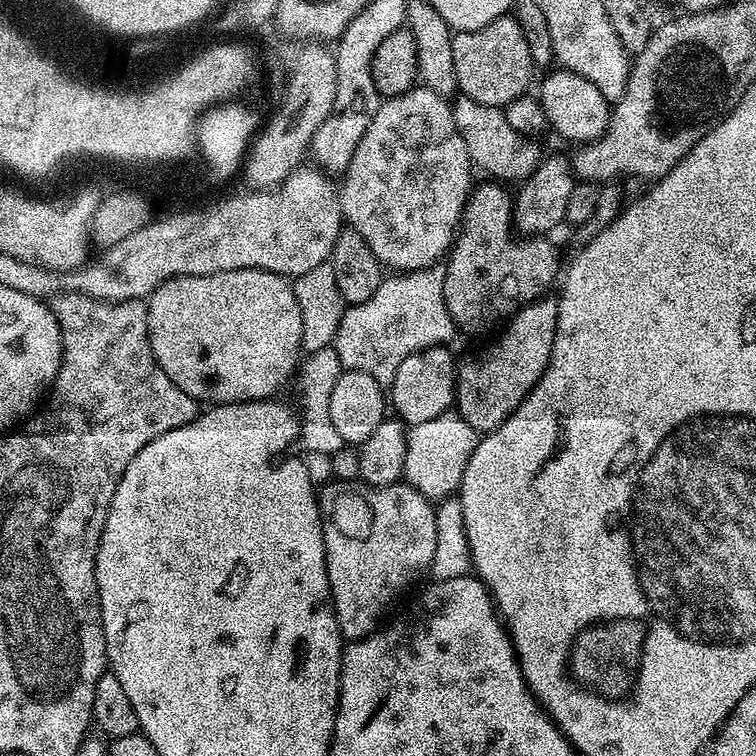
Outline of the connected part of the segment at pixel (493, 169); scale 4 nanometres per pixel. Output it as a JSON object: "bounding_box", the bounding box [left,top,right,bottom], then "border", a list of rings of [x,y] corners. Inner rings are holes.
{"bounding_box":[452,94,542,182],"border":[[[463,94],[455,97],[452,104],[452,117],[456,133],[466,142],[468,159],[472,161],[477,169],[489,172],[489,177],[500,182],[506,180],[516,180],[523,182],[525,178],[539,166],[542,159],[542,151],[536,145],[537,141],[531,136],[523,136],[506,122],[503,108],[494,106],[482,106],[474,102],[474,98]],[[497,176],[497,177],[496,177]]]}

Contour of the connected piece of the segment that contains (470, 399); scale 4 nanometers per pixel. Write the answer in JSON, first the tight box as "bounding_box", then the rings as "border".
{"bounding_box":[454,299,558,433],"border":[[[550,299],[535,300],[517,310],[507,321],[508,329],[485,352],[459,361],[454,408],[478,433],[500,428],[542,378],[554,350],[558,326],[558,303]]]}

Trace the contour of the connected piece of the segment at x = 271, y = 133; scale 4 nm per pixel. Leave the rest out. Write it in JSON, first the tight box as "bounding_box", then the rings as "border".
{"bounding_box":[242,42,338,190],"border":[[[308,42],[301,48],[304,49],[292,60],[292,68],[290,66],[287,69],[284,96],[275,105],[277,106],[276,113],[269,120],[267,117],[266,123],[256,132],[243,159],[242,177],[244,176],[249,189],[267,190],[269,188],[279,188],[291,172],[295,172],[297,168],[305,163],[306,157],[310,152],[312,138],[318,132],[318,126],[322,126],[324,119],[332,112],[334,90],[338,82],[338,70],[336,69],[336,58],[333,49],[320,42]]]}

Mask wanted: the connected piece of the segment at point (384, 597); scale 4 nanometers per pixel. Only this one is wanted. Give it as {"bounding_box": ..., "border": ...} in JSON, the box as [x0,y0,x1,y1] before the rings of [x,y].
{"bounding_box":[318,478,436,642],"border":[[[332,478],[328,482],[329,484],[324,489],[321,487],[318,492],[326,550],[326,574],[330,582],[341,637],[351,642],[362,640],[371,632],[375,632],[385,619],[384,611],[423,572],[425,575],[431,569],[436,537],[436,510],[433,501],[407,482],[397,482],[385,488],[373,488],[371,484],[363,483],[359,479]]]}

